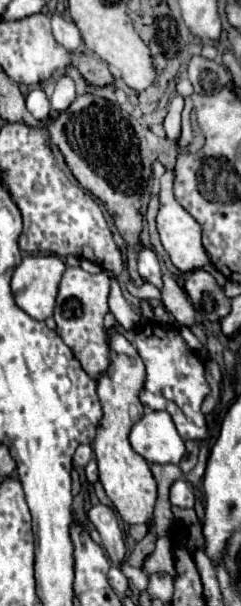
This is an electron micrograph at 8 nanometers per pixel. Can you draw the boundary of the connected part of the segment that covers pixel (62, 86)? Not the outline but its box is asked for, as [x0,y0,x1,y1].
[51,76,75,110]

